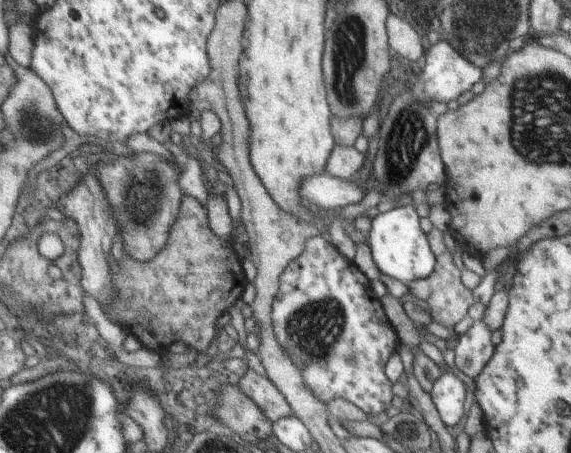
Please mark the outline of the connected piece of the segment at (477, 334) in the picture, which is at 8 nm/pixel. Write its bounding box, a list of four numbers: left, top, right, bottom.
[454,319,494,380]

